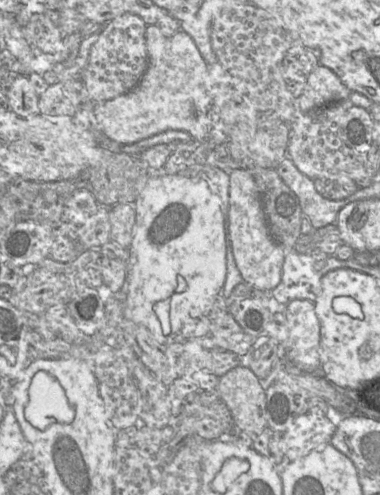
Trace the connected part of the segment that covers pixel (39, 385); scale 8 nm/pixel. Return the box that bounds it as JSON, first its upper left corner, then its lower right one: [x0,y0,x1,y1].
[25,371,75,430]

